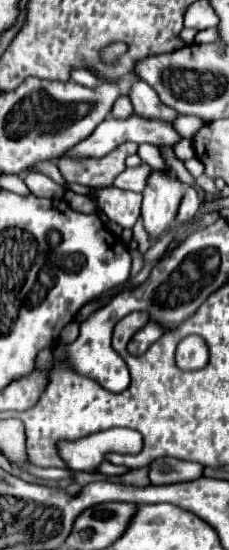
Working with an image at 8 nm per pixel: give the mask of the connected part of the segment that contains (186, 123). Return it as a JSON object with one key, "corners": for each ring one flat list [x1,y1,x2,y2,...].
{"corners":[[181,115,181,119,177,121,177,131,189,139,189,135,193,131,197,131,197,127,201,127,203,121,197,121,193,115]]}

